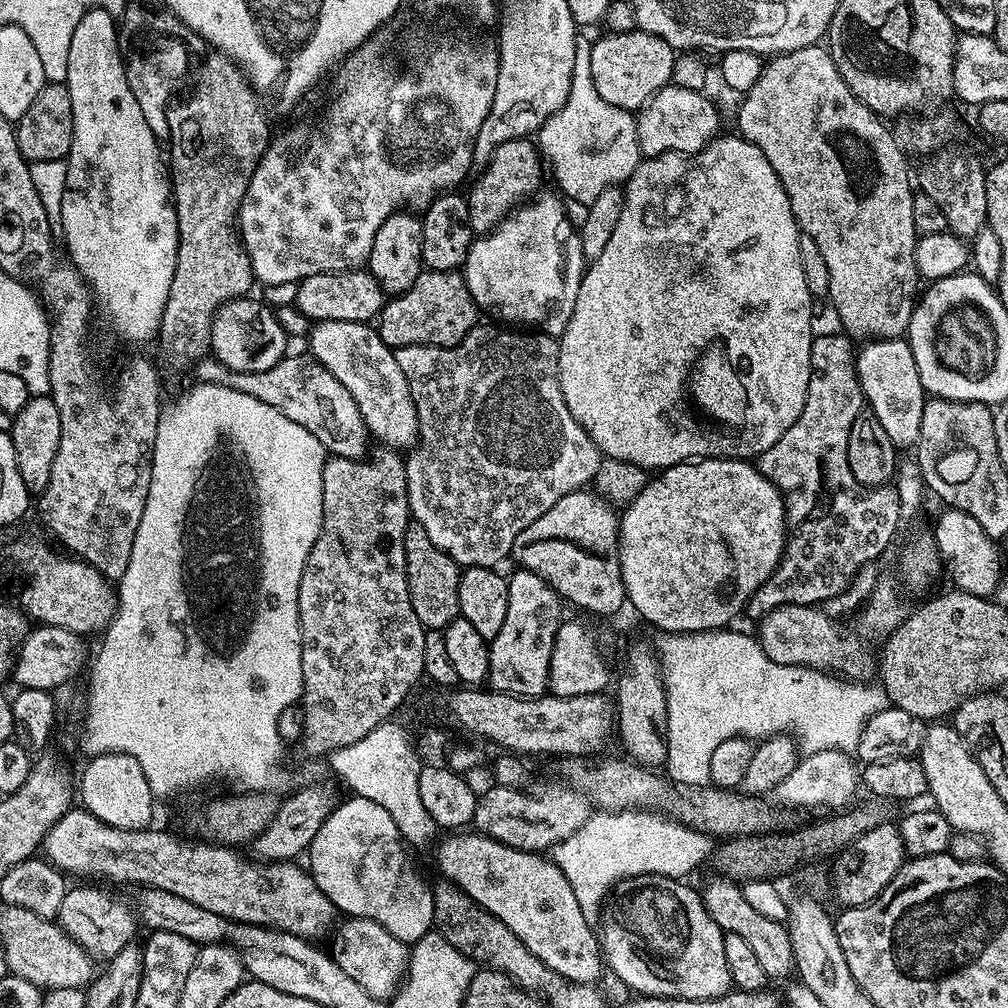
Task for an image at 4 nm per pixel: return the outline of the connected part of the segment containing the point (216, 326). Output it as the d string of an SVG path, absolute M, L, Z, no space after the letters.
M235 298L216 309L212 317L211 355L221 360L230 370L261 372L270 370L289 351L289 337L277 320L277 313L253 298Z

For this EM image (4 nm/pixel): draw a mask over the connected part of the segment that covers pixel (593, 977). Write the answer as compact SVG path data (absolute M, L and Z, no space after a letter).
M475 830L463 834L448 834L436 852L443 879L451 880L463 890L470 899L478 902L490 914L494 914L516 935L550 970L562 974L575 984L596 984L602 968L602 945L593 925L582 918L582 909L574 899L574 890L566 882L566 874L547 855L538 852L523 852L520 848L511 848L489 836L482 836Z

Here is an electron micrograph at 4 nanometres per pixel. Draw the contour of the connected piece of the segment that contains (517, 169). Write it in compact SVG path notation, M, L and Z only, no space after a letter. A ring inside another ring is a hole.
M531 139L511 140L502 142L502 146L498 146L498 150L490 158L488 165L477 175L480 177L476 181L475 179L471 181L472 189L466 192L473 233L491 232L496 225L511 216L525 201L535 197L541 191L539 190L540 164L542 168L540 149Z

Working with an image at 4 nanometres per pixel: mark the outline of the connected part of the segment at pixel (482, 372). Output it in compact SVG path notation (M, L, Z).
M481 323L470 329L466 338L449 348L435 348L432 344L411 344L395 349L396 361L402 374L406 374L406 386L410 386L410 398L414 398L414 406L418 414L418 430L420 438L415 448L407 453L404 469L408 483L408 511L411 519L430 534L430 542L438 546L455 564L464 568L496 568L499 560L508 560L512 554L512 543L534 518L542 518L558 498L566 498L566 494L579 492L591 485L598 472L602 459L600 447L578 426L574 414L566 406L562 398L562 390L558 382L558 354L560 346L555 336L547 336L539 330L513 330L508 326L495 328L492 324Z

